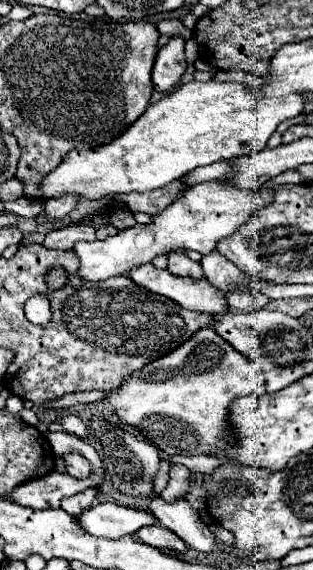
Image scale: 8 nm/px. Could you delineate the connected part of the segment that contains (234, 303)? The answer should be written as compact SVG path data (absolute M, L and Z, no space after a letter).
M237 292L237 294L229 294L227 296L229 308L231 310L241 310L241 312L255 312L259 308L263 308L269 298L265 294L251 294L251 292Z

